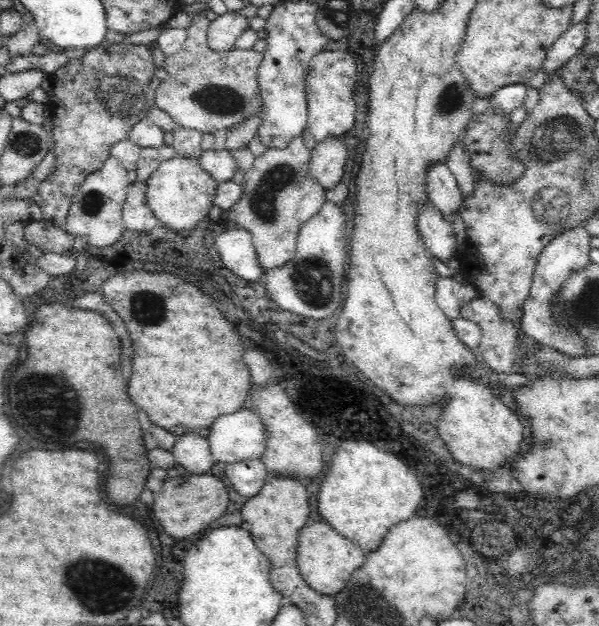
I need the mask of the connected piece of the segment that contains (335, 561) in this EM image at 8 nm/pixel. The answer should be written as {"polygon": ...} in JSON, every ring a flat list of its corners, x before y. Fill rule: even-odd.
{"polygon":[[311,521,298,534,295,561,300,576,313,591,335,596,347,585,351,574,365,562,365,554,356,542,337,533,329,523]]}

